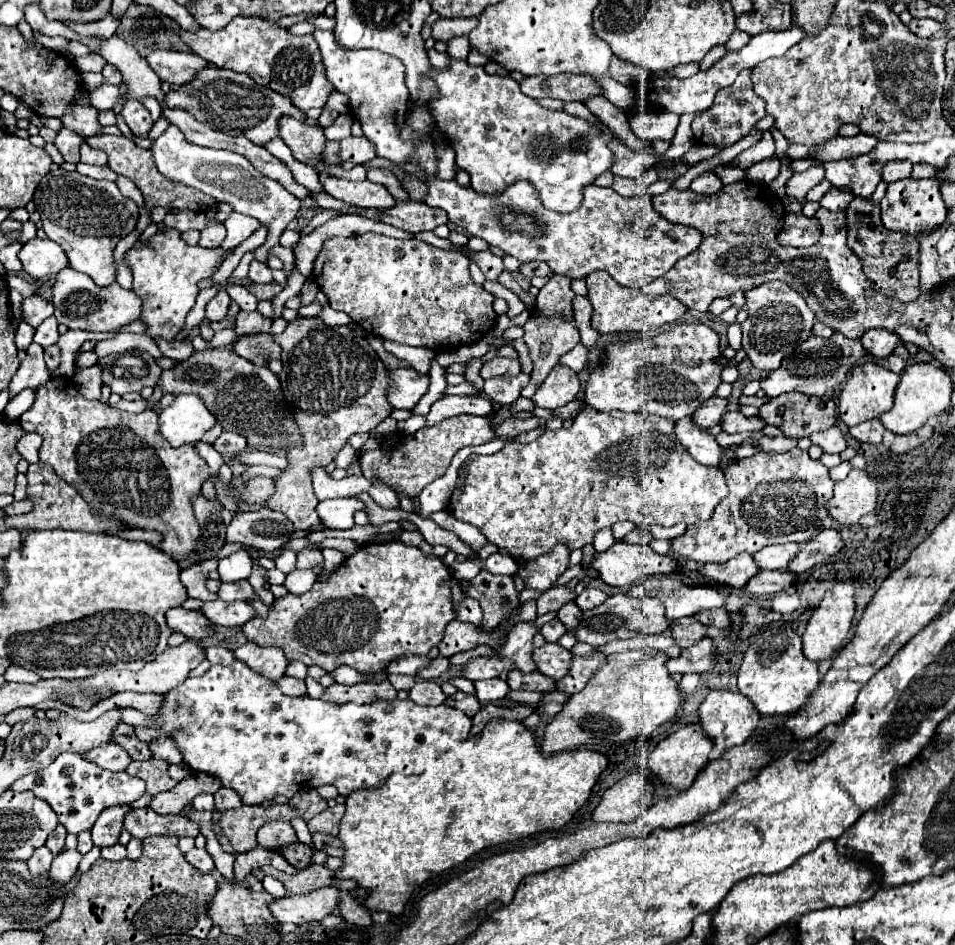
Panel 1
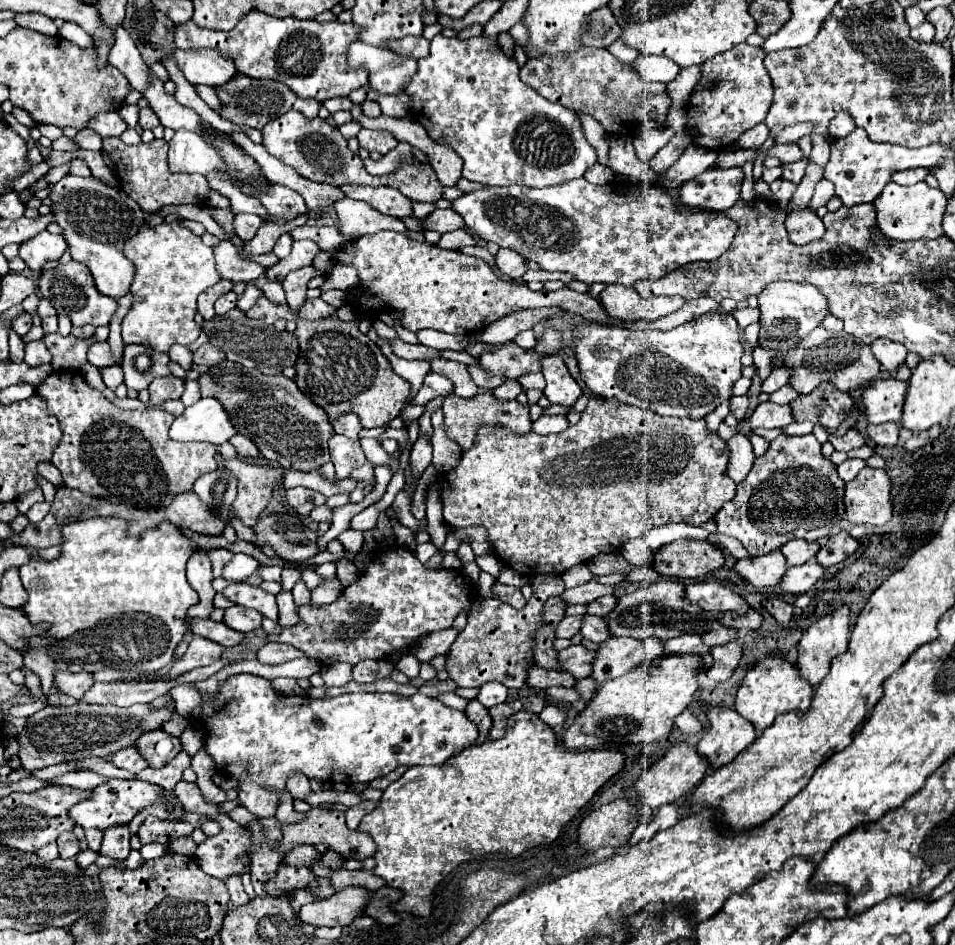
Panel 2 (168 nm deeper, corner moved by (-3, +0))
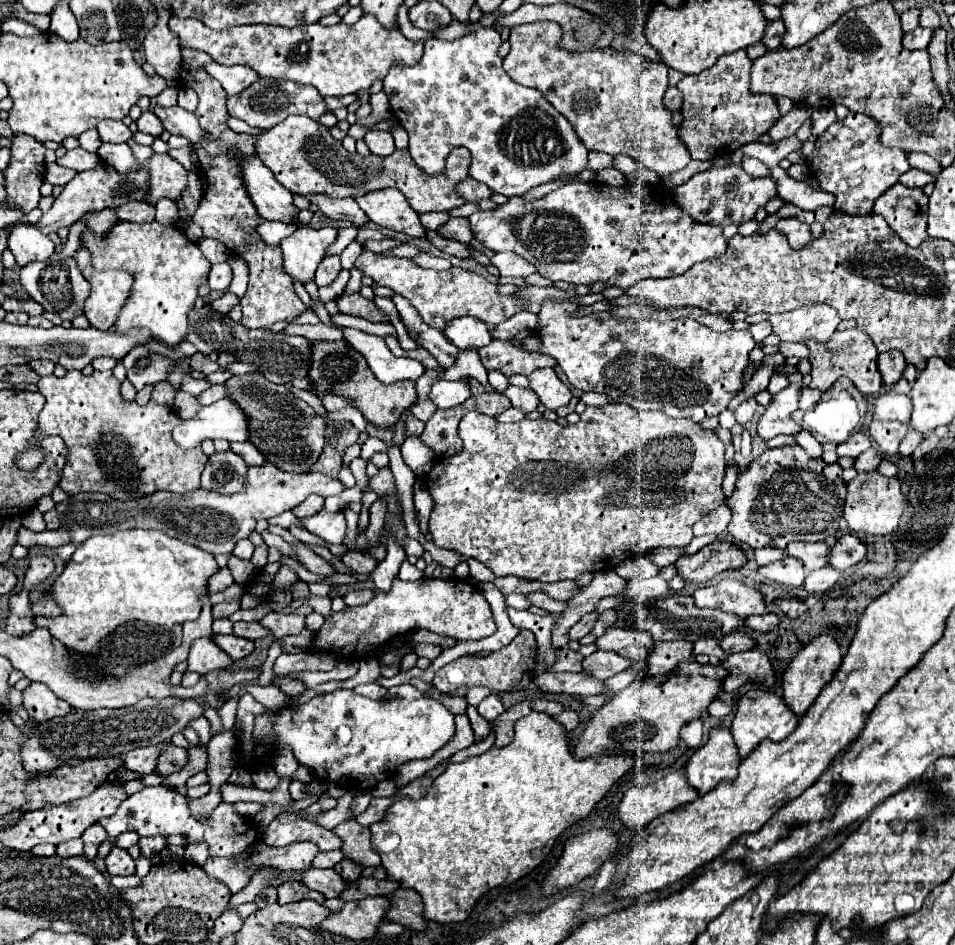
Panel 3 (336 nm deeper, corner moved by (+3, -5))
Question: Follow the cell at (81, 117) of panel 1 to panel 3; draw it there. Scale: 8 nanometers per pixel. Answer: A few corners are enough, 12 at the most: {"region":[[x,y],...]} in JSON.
{"region":[[101,121],[105,143],[127,143],[131,129],[121,121]]}

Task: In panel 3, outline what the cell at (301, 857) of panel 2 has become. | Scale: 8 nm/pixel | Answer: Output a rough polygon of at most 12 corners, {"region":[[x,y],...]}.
{"region":[[333,869],[303,871],[303,885],[339,897],[349,883]]}

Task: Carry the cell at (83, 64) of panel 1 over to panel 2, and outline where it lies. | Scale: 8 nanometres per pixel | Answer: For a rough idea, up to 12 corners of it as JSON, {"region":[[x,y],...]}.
{"region":[[123,26],[109,52],[113,68],[143,92],[149,86],[147,64]]}

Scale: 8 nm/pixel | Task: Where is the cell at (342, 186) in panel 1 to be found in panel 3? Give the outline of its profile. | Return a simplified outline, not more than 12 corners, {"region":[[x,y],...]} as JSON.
{"region":[[399,189],[355,201],[379,227],[425,239]]}

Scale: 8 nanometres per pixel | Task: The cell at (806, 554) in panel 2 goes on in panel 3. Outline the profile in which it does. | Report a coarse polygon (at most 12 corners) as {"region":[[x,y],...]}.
{"region":[[825,541],[787,545],[791,557],[807,571],[829,565],[831,547]]}

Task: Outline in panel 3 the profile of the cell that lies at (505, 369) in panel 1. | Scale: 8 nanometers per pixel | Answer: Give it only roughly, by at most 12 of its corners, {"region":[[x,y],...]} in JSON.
{"region":[[499,339],[481,347],[485,369],[531,375],[557,365]]}

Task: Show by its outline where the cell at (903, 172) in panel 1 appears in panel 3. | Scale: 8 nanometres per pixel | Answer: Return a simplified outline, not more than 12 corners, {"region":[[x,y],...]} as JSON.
{"region":[[909,169],[899,181],[907,187],[925,187],[935,177],[921,169]]}

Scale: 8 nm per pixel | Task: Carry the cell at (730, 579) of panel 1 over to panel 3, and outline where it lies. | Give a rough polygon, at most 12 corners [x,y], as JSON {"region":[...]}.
{"region":[[795,557],[765,565],[759,573],[765,581],[801,587],[803,563]]}

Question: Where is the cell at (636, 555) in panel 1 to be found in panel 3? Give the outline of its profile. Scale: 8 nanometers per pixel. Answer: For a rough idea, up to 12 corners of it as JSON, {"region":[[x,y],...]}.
{"region":[[715,541],[679,557],[679,575],[703,585],[717,573],[747,563],[741,547]]}

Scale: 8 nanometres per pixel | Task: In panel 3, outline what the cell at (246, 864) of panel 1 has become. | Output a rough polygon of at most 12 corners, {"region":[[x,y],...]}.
{"region":[[283,883],[279,891],[281,905],[301,899],[313,899],[321,905],[325,897],[313,889]]}

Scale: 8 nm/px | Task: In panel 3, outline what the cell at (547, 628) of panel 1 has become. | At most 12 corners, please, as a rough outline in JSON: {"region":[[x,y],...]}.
{"region":[[587,613],[569,629],[569,639],[591,633],[599,613]]}

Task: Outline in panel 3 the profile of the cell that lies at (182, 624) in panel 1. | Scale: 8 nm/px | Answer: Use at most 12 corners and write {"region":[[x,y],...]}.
{"region":[[213,635],[229,657],[245,659],[253,641],[237,635]]}

